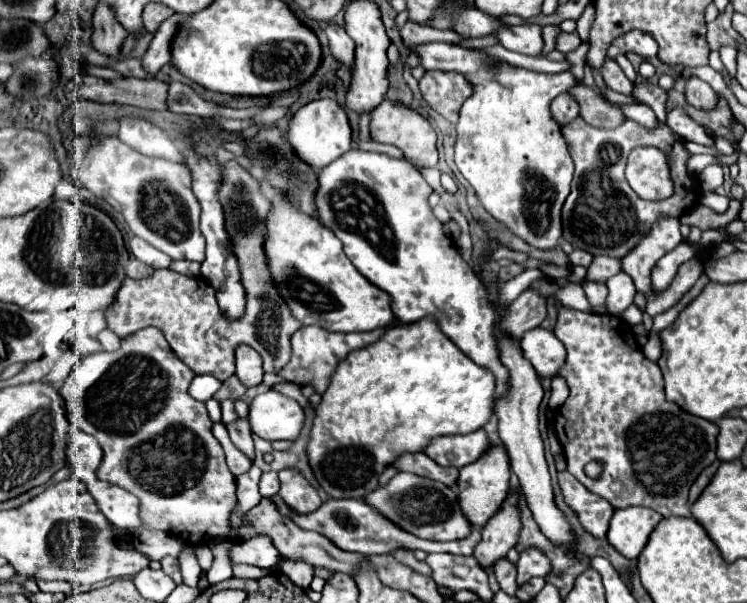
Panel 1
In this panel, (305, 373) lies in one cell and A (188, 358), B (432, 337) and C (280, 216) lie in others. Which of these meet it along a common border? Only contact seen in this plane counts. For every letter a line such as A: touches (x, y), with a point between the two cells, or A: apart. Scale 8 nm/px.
A: touches (291, 348)
B: touches (350, 353)
C: touches (342, 331)

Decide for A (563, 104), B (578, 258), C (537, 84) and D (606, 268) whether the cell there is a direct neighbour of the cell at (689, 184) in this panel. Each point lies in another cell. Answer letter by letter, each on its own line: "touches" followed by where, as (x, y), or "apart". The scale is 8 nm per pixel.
A: touches (570, 121)
B: touches (584, 250)
C: touches (569, 184)
D: touches (608, 256)

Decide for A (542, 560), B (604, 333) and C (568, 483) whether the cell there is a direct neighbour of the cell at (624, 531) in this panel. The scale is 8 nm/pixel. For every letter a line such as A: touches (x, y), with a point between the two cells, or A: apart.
A: apart
B: touches (643, 506)
C: touches (609, 523)

